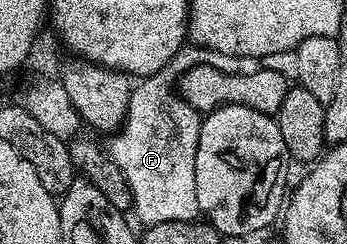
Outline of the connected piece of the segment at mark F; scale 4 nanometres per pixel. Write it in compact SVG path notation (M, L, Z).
M190 43L160 71L143 77L135 84L132 99L121 129L109 138L111 161L120 167L126 185L130 188L132 213L142 220L143 226L173 221L193 221L199 216L196 203L196 147L200 139L203 114L193 109L176 86L178 80L192 67L211 65L216 71L241 73L243 58L224 55Z

